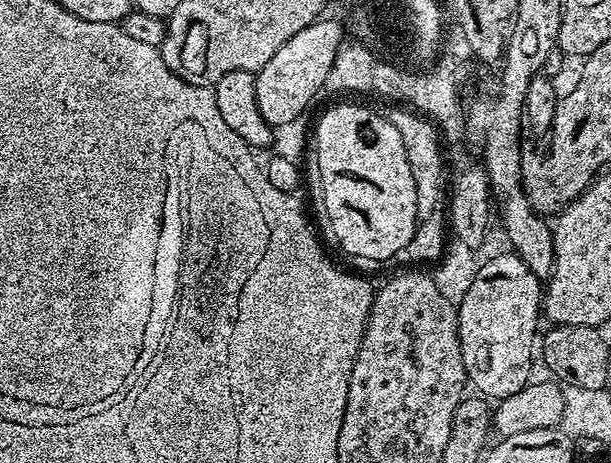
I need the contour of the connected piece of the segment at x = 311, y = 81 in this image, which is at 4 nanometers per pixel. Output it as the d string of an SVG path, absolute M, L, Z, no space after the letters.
M320 18L314 24L297 30L297 34L293 34L293 38L289 38L289 42L285 42L285 46L281 46L281 50L277 50L277 54L273 54L273 58L269 58L269 62L265 62L265 66L261 66L255 73L255 98L261 118L265 118L267 124L290 126L298 115L310 109L311 99L319 91L324 91L327 83L327 71L331 68L335 61L335 54L345 40L344 25L338 19L337 21L327 19Z

